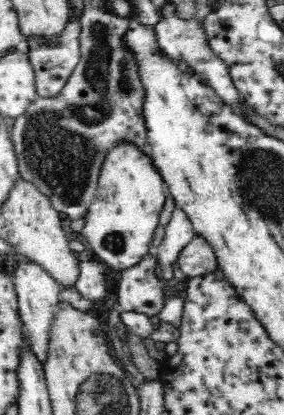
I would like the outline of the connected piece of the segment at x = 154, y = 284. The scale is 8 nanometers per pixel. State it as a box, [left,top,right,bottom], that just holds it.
[117,254,164,318]

